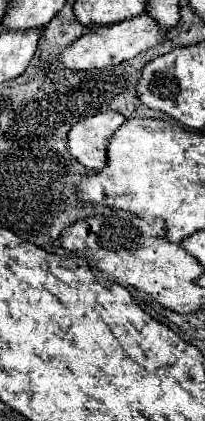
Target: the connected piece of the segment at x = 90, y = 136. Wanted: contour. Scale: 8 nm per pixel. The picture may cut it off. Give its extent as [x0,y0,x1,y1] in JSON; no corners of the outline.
[67,112,125,170]

